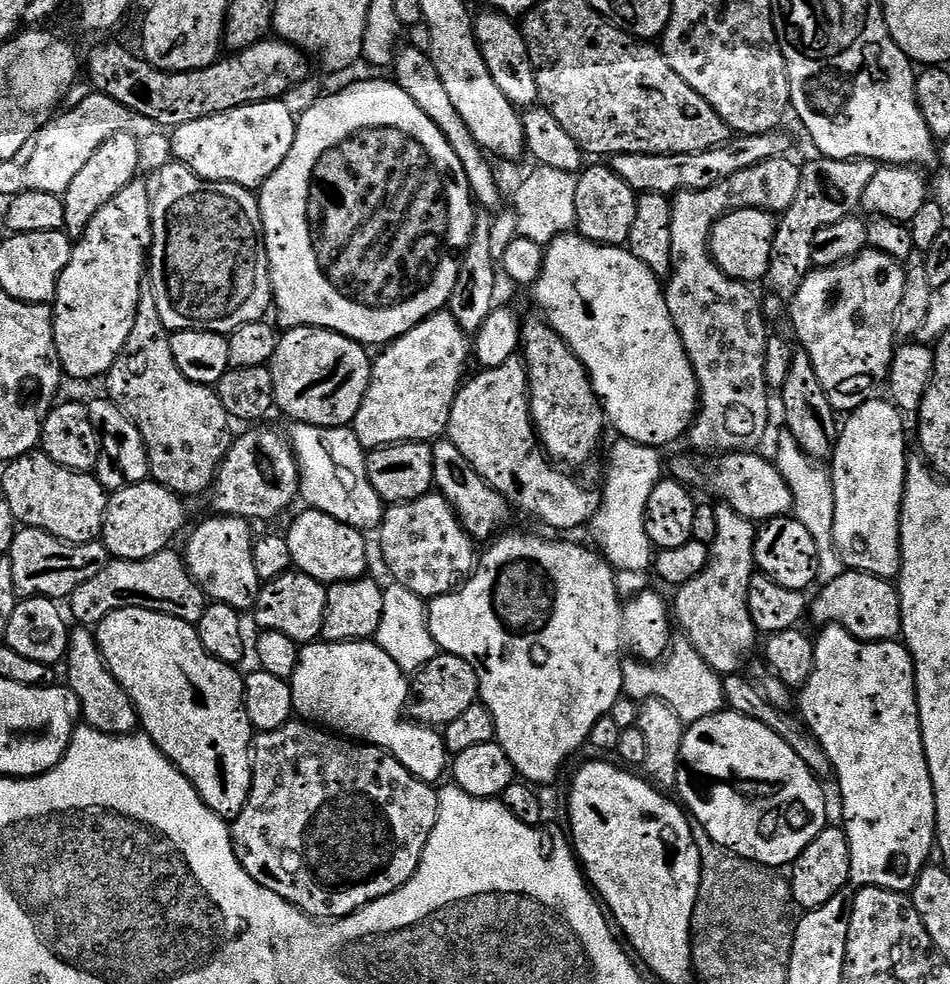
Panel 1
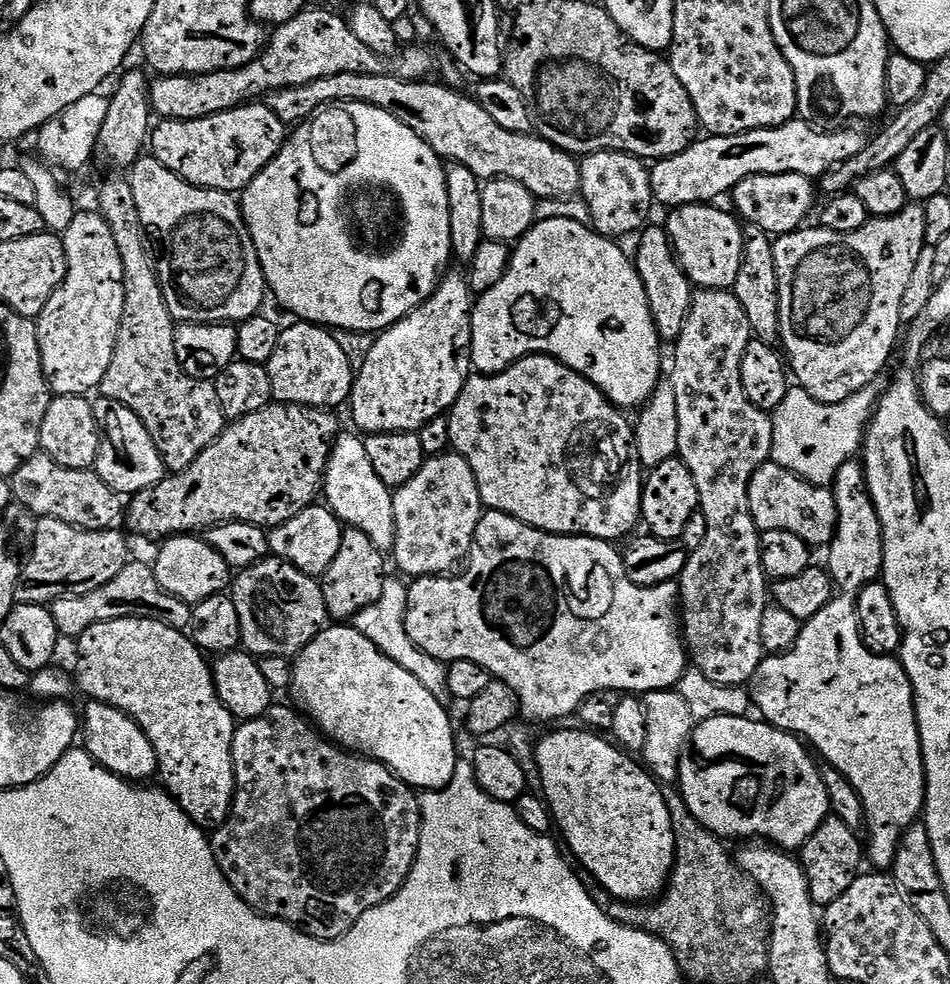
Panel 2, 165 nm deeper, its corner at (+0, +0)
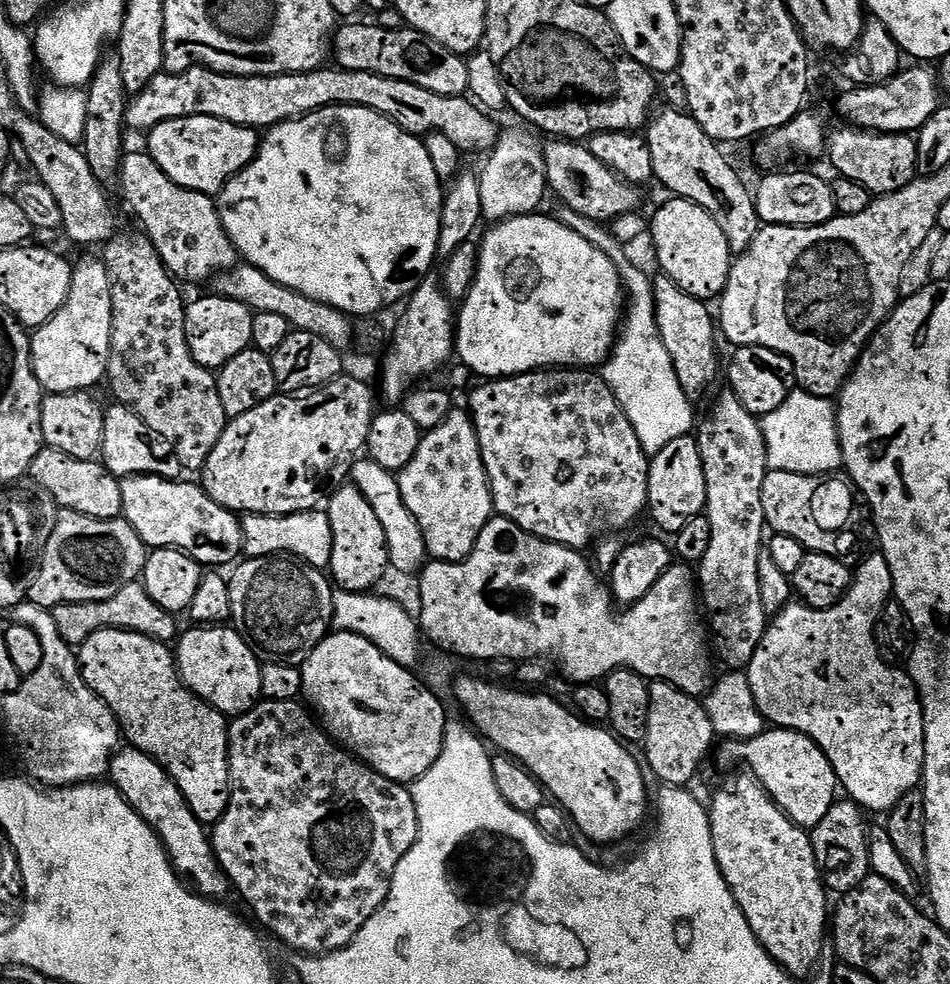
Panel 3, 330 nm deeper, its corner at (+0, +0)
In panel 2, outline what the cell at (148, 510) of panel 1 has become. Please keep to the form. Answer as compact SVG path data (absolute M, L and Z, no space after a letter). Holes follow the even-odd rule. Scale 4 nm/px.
M271 403L267 408L258 410L254 414L250 414L246 418L229 423L225 427L224 433L210 446L206 446L206 450L202 450L202 454L198 454L198 458L186 470L175 474L165 475L162 482L158 482L153 488L147 488L141 492L137 492L131 497L126 504L126 521L140 536L160 536L159 538L167 538L170 536L178 536L181 534L196 534L201 530L207 530L216 527L217 524L229 524L232 520L238 522L246 522L247 524L259 524L265 530L276 528L282 522L286 522L290 518L294 518L302 510L312 507L317 503L318 497L321 495L324 487L324 475L328 470L328 459L332 453L332 445L336 443L336 437L341 435L340 420L336 417L337 413L332 410L322 408L305 408L298 404L278 404Z

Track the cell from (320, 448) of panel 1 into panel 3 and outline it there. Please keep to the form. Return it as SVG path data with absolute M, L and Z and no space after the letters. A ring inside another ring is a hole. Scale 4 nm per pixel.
M361 458L352 466L351 483L356 483L356 488L361 492L363 503L374 509L378 522L382 522L382 530L386 530L388 543L388 562L393 569L400 572L419 573L429 559L426 542L422 538L422 526L414 522L414 514L406 510L406 502L402 502L402 490L397 473L378 466L370 458Z

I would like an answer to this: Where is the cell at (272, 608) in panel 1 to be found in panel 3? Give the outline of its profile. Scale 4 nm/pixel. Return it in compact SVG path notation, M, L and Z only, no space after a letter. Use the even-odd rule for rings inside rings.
M273 554L241 559L232 570L228 582L231 623L261 657L295 661L295 656L303 657L329 634L332 626L330 598L334 588L321 569L303 560Z

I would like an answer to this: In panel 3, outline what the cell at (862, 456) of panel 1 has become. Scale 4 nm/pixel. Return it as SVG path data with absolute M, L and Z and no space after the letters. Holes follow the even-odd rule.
M879 550L869 551L855 565L852 574L852 585L849 586L848 593L834 606L810 608L799 599L792 599L786 609L788 632L765 631L760 648L754 654L754 658L748 663L746 669L750 690L754 690L754 702L758 706L760 713L763 714L765 721L769 725L786 728L789 732L801 732L803 736L813 740L822 750L822 754L826 754L826 758L836 775L839 787L843 791L844 788L848 791L845 792L847 799L853 800L869 813L881 812L881 814L891 812L893 806L898 802L898 798L902 798L902 794L913 791L921 783L924 774L924 708L920 704L920 693L916 691L916 685L912 683L911 675L905 669L903 672L900 668L892 668L896 666L885 660L880 655L879 648L876 647L876 620L880 617L880 612L884 609L885 604L893 599L893 596L892 575L884 553Z

